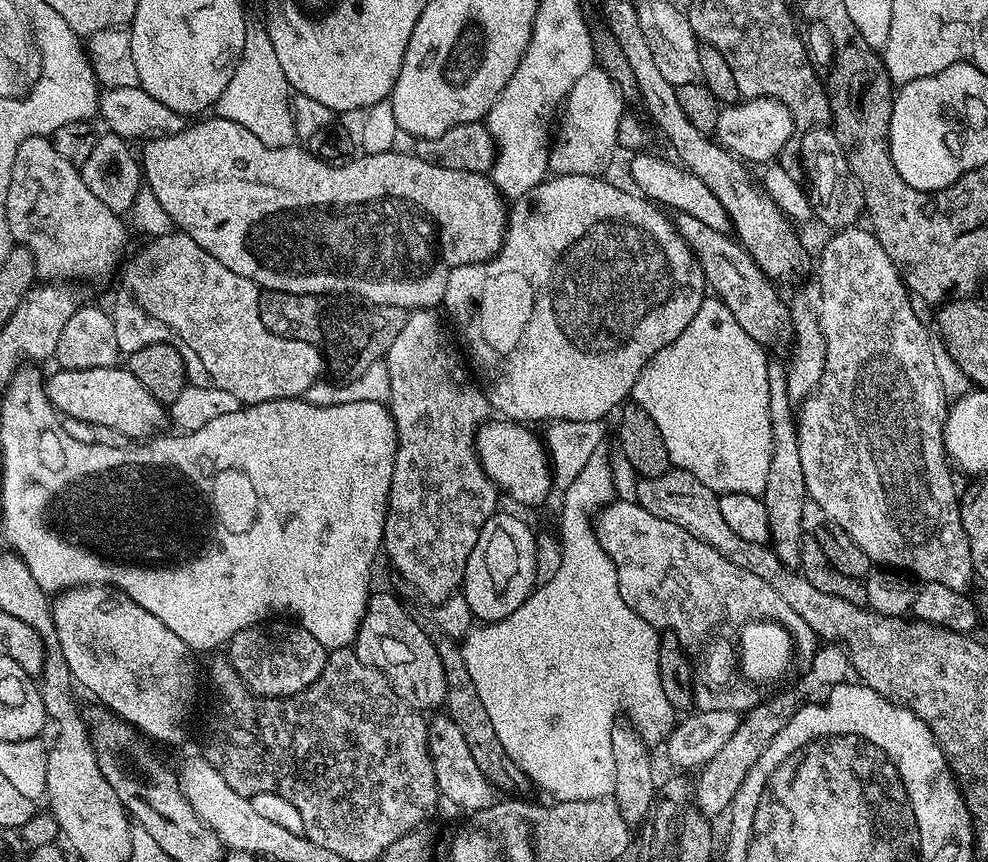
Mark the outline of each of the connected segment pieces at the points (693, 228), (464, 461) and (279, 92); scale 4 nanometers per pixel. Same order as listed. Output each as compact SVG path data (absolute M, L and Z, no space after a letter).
M676 212L674 216L676 232L690 246L696 256L696 261L704 271L704 282L709 289L714 291L715 299L721 300L734 314L738 326L754 338L765 349L771 350L779 344L784 344L793 339L792 319L788 313L788 304L776 293L777 285L765 276L754 262L750 253L741 246L739 240L727 232L719 232L713 227L706 226L701 220L691 217L690 214Z
M417 308L415 310L409 311L407 315L403 317L404 325L402 326L402 330L398 330L398 338L394 338L394 342L392 345L390 345L390 347L388 347L387 356L385 356L382 361L382 363L388 367L388 373L390 374L390 398L388 401L386 401L386 403L389 412L392 413L392 417L394 418L394 426L396 427L396 457L394 458L394 470L392 471L392 477L390 478L390 490L388 491L388 513L384 519L384 543L382 545L382 552L385 557L388 555L388 560L393 564L394 567L396 567L397 574L400 575L401 578L404 579L405 582L408 583L414 591L417 592L418 595L425 596L425 598L430 602L429 605L432 606L441 604L441 602L446 599L446 597L455 596L461 591L462 585L464 583L464 571L466 570L466 562L470 558L470 550L474 550L474 542L478 542L478 534L482 530L482 526L486 526L488 519L496 515L498 511L498 505L496 505L496 496L498 497L498 489L496 483L486 474L486 470L480 464L480 459L476 453L476 435L480 432L480 427L486 423L490 416L488 399L484 396L483 387L481 387L481 385L477 383L477 381L470 375L466 364L466 369L464 369L464 364L462 361L460 361L459 354L456 353L454 349L452 349L452 344L450 341L448 341L448 336L446 333L444 333L444 328L442 325L440 325L440 320L435 316L436 314L437 313L435 311L426 308Z
M249 27L244 43L244 54L237 59L234 74L226 90L222 90L214 108L223 120L238 122L238 126L246 126L250 134L257 136L266 146L290 148L297 143L290 89L286 82L286 74L282 74L278 54L274 54L274 46L268 37L267 27Z

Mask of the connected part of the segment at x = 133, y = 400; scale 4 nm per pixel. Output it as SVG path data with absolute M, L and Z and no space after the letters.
M126 366L90 370L60 368L47 377L46 387L48 401L61 417L73 416L90 425L110 426L126 434L132 442L144 442L163 433L170 420L165 405L159 404Z

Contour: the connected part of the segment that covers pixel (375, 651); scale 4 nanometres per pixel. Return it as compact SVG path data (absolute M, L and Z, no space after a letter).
M373 591L368 597L368 605L364 611L364 617L360 628L356 632L354 641L356 657L362 662L372 664L386 677L394 694L405 700L411 708L425 710L424 708L439 709L446 698L446 674L442 671L442 661L438 659L438 650L434 650L434 642L430 642L428 635L424 633L424 624L416 621L406 609L400 605L396 596L388 592Z

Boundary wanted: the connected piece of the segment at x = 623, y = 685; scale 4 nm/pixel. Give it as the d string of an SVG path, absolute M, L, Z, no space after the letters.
M604 454L594 455L583 467L574 482L568 488L563 489L564 505L558 515L560 521L560 532L558 539L562 550L562 567L558 569L558 574L554 578L543 581L534 591L510 614L505 620L493 620L481 623L473 627L470 633L462 640L464 657L466 658L466 670L470 670L470 678L474 678L474 687L482 698L482 706L486 706L486 714L490 714L490 722L494 722L494 734L498 734L498 742L502 750L516 765L518 765L533 785L536 784L544 792L549 792L552 798L557 801L562 800L589 800L590 798L602 798L612 796L616 779L614 778L614 750L612 749L612 729L618 723L620 711L628 712L627 719L638 723L638 731L645 741L663 741L668 733L672 731L678 720L676 709L670 706L670 701L666 698L665 691L662 690L662 678L658 670L658 650L660 649L661 633L646 618L638 618L630 606L622 598L618 590L618 574L611 558L602 550L602 546L596 537L594 527L594 517L606 505L612 503L614 499L615 484L612 481L612 461Z

